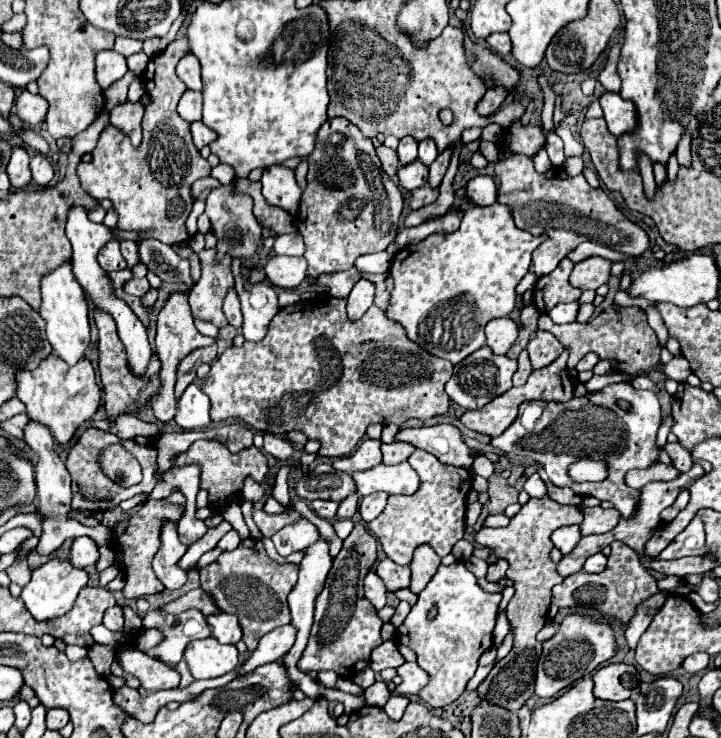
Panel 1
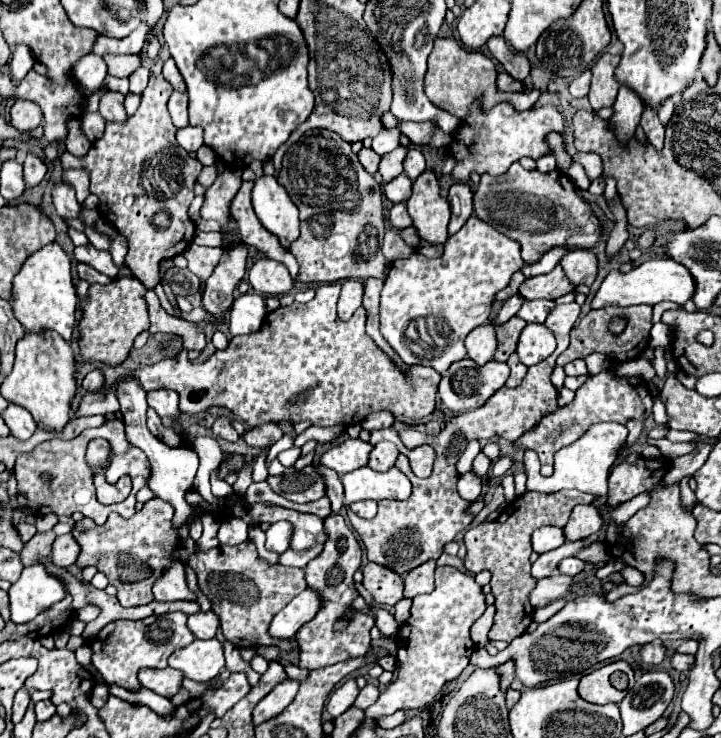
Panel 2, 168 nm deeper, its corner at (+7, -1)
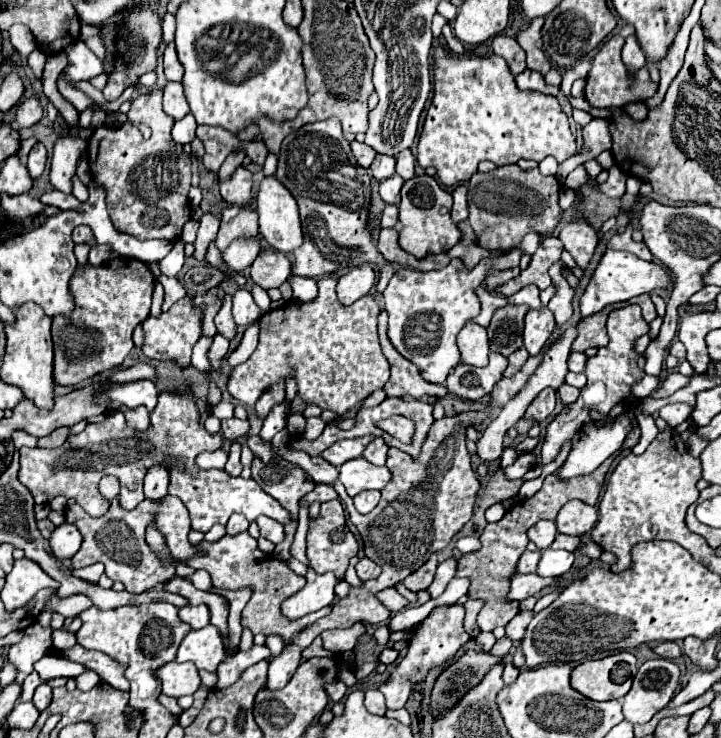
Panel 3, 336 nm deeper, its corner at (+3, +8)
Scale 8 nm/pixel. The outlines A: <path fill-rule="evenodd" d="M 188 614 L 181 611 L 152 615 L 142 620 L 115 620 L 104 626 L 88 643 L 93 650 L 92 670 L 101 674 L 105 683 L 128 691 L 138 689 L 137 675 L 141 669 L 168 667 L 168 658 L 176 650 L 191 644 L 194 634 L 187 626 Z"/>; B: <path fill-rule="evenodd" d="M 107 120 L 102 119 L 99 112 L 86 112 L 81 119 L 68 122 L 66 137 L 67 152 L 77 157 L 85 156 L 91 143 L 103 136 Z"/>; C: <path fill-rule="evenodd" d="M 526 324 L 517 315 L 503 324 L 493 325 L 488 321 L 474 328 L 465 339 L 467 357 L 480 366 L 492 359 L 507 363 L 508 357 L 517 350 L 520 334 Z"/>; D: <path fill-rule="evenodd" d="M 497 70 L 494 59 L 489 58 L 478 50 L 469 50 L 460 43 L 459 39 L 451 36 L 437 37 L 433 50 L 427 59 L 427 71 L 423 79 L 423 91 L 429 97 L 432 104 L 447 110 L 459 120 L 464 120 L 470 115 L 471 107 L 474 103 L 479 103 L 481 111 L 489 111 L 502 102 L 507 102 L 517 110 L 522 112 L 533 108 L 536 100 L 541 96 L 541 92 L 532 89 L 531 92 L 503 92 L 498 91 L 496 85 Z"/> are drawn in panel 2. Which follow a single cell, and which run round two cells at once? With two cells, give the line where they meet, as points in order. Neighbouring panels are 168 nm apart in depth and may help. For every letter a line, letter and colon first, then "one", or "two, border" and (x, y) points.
A: one
B: two, border (80, 119), (79, 128), (91, 142)
C: two, border (496, 325), (496, 348), (493, 358)
D: one

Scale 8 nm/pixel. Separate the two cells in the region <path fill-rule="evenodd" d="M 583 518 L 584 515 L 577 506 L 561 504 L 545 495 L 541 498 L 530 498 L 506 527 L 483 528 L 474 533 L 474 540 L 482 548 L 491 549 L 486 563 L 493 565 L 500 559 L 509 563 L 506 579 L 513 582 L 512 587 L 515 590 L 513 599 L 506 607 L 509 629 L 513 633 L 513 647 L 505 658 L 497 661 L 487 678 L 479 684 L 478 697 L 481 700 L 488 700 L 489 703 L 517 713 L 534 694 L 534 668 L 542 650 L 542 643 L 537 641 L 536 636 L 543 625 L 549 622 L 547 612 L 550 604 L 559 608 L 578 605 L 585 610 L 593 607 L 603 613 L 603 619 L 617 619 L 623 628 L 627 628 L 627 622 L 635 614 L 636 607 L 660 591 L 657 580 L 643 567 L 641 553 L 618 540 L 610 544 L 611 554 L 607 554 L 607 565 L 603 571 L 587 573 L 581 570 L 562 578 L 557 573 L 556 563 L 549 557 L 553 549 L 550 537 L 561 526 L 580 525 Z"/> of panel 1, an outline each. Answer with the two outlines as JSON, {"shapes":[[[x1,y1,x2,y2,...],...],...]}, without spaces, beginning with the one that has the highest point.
{"shapes":[[[545,495,530,498,522,505,519,513,511,518,506,527,483,528,475,534,475,541,491,549,486,563,493,565,500,559,509,563,506,579,513,582,515,594,506,607,509,629,513,633,513,647,508,655,497,661,489,675,479,684,478,697,489,703,508,708,517,713,527,699,534,694,534,668,538,655,541,655,542,643,537,641,537,632,549,622,547,612,550,607,550,595,554,585,561,583,562,577,557,573,556,563,549,555,553,549,551,535,555,529,566,525,580,525,584,515,573,504,561,504]],[[612,541,611,554,607,554,608,560,605,569,598,573,578,571,573,575,562,578,561,583,554,585,550,604,559,608,581,606,585,610,589,607,599,609,603,619,608,621,618,620,623,628,627,628,627,622,635,614,635,609,645,599,658,593,657,580,652,577,648,569,643,567,640,561,641,553,635,552,622,541]]]}

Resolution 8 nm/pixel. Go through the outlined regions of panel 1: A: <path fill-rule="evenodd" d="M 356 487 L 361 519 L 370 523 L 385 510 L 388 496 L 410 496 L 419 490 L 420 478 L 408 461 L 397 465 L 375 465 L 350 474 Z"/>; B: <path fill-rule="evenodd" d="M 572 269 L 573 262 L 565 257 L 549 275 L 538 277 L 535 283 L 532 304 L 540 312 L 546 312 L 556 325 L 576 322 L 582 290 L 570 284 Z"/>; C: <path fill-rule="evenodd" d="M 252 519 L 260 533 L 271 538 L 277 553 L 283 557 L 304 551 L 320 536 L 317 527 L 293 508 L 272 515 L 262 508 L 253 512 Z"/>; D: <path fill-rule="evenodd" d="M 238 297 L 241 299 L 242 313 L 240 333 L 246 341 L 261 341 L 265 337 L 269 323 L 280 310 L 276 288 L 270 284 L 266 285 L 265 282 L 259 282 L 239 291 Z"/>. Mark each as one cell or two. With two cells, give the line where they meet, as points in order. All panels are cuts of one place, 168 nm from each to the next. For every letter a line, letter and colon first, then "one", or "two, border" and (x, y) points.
A: two, border (388, 495), (377, 491), (360, 498)
B: two, border (577, 302), (558, 302), (545, 311)
C: two, border (301, 517), (285, 524), (269, 537)
D: one

